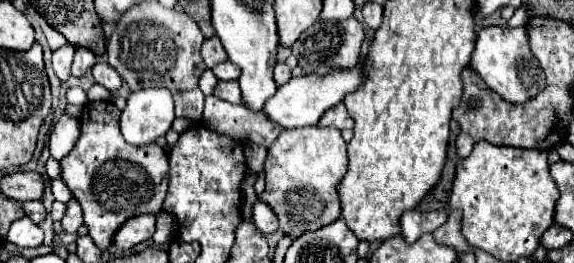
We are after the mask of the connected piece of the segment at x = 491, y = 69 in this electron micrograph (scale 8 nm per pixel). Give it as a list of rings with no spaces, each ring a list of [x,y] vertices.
[[[508,26],[482,28],[476,40],[476,50],[472,54],[470,66],[486,82],[488,88],[492,88],[510,104],[524,104],[526,100],[536,98],[546,86],[544,70],[540,68],[538,60],[528,48],[528,36],[524,28],[512,28],[512,30]]]

